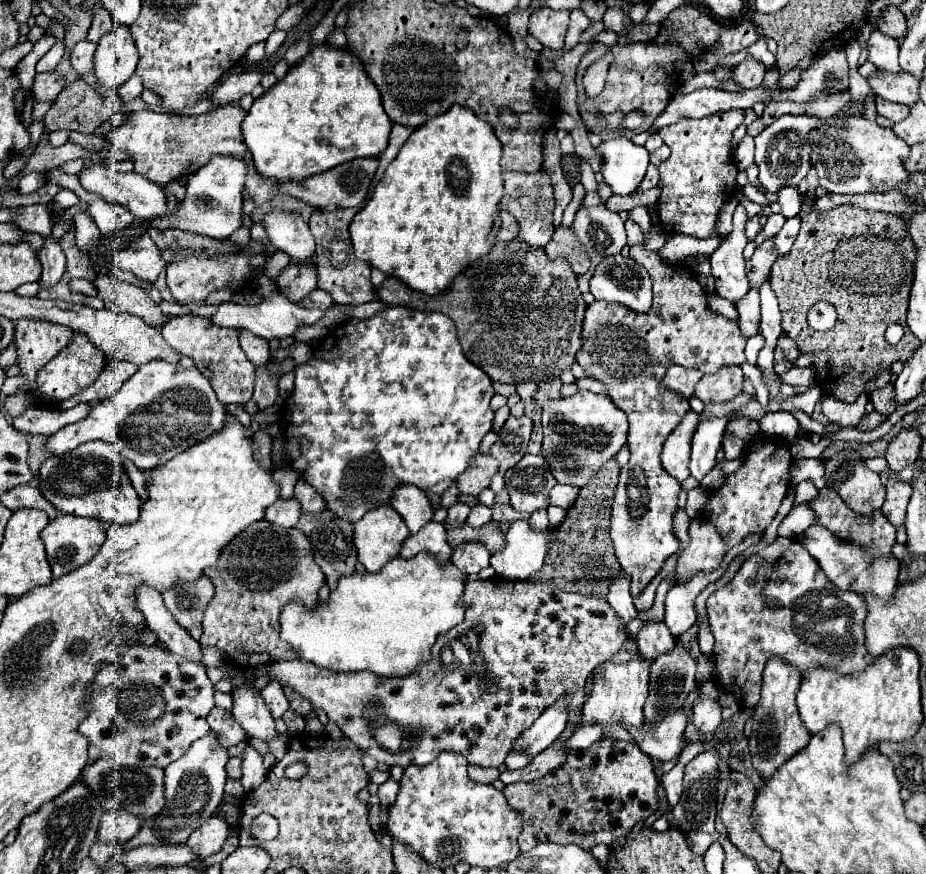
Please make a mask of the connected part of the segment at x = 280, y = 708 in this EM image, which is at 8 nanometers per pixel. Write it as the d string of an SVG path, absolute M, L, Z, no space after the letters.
M269 682L263 690L261 690L261 698L265 700L269 712L273 714L273 718L281 718L287 710L289 710L289 702L283 694L283 686L279 682Z

